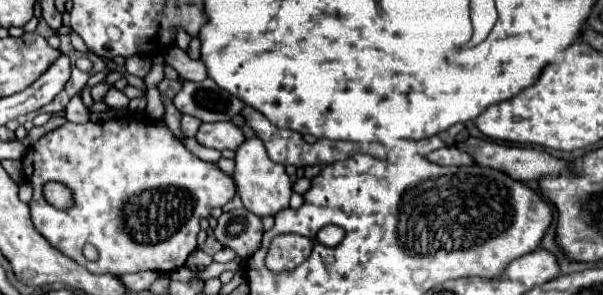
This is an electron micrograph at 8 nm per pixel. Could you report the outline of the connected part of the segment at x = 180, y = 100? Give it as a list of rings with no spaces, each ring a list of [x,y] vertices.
[[[205,79],[201,83],[183,81],[183,87],[175,95],[173,103],[181,113],[193,115],[205,123],[231,121],[245,107],[241,99],[225,93],[225,89],[219,89],[219,85],[211,79]]]

